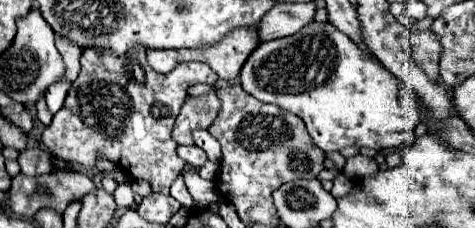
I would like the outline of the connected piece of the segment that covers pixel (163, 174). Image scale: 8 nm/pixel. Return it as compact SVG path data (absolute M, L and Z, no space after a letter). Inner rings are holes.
M92 49L82 51L80 57L80 73L78 79L72 83L62 109L52 117L52 123L42 133L42 141L56 157L64 163L78 163L96 167L98 159L108 159L122 171L130 173L134 179L144 179L150 183L152 191L156 193L170 193L174 179L182 173L184 161L176 155L176 141L170 137L174 119L180 113L182 103L188 97L188 87L196 83L214 85L218 75L208 69L204 63L182 63L174 67L174 71L158 75L146 63L146 49L132 49L126 57L92 57Z

